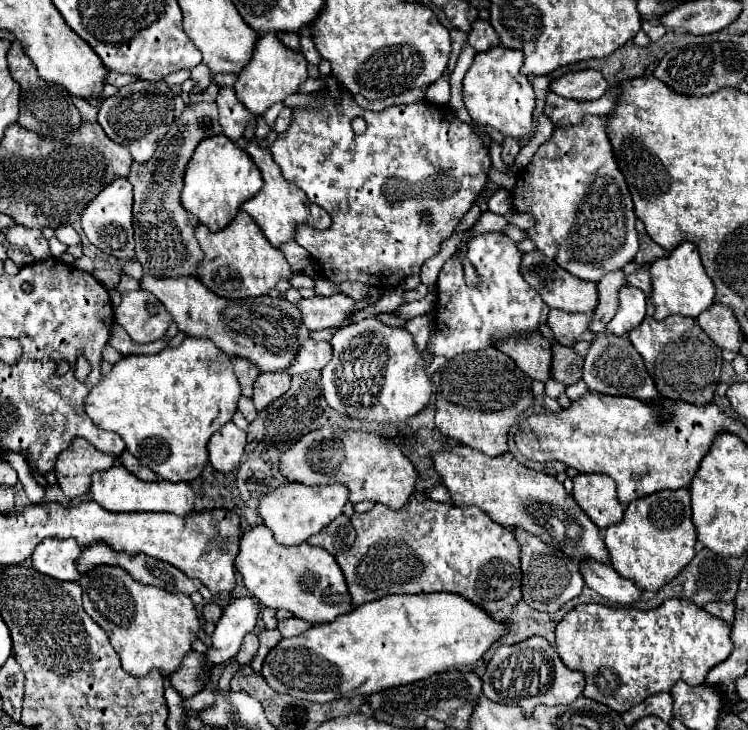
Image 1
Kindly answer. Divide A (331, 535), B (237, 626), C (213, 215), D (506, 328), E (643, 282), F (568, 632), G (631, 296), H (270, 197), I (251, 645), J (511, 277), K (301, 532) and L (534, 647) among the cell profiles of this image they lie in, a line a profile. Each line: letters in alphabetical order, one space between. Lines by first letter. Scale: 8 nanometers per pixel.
A
B
C
D J
E
F
G
H
I
K
L

